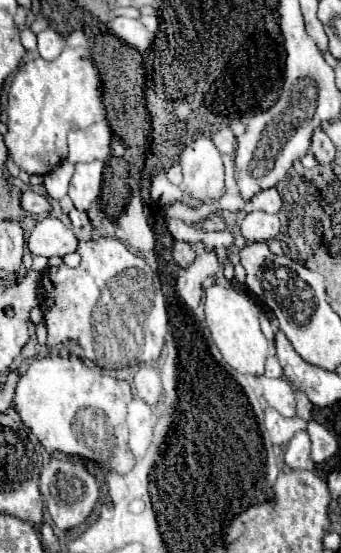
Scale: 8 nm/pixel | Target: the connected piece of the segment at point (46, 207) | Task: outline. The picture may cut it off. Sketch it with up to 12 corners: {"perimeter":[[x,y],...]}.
{"perimeter":[[24,191],[20,205],[24,211],[44,215],[50,203],[44,195]]}

